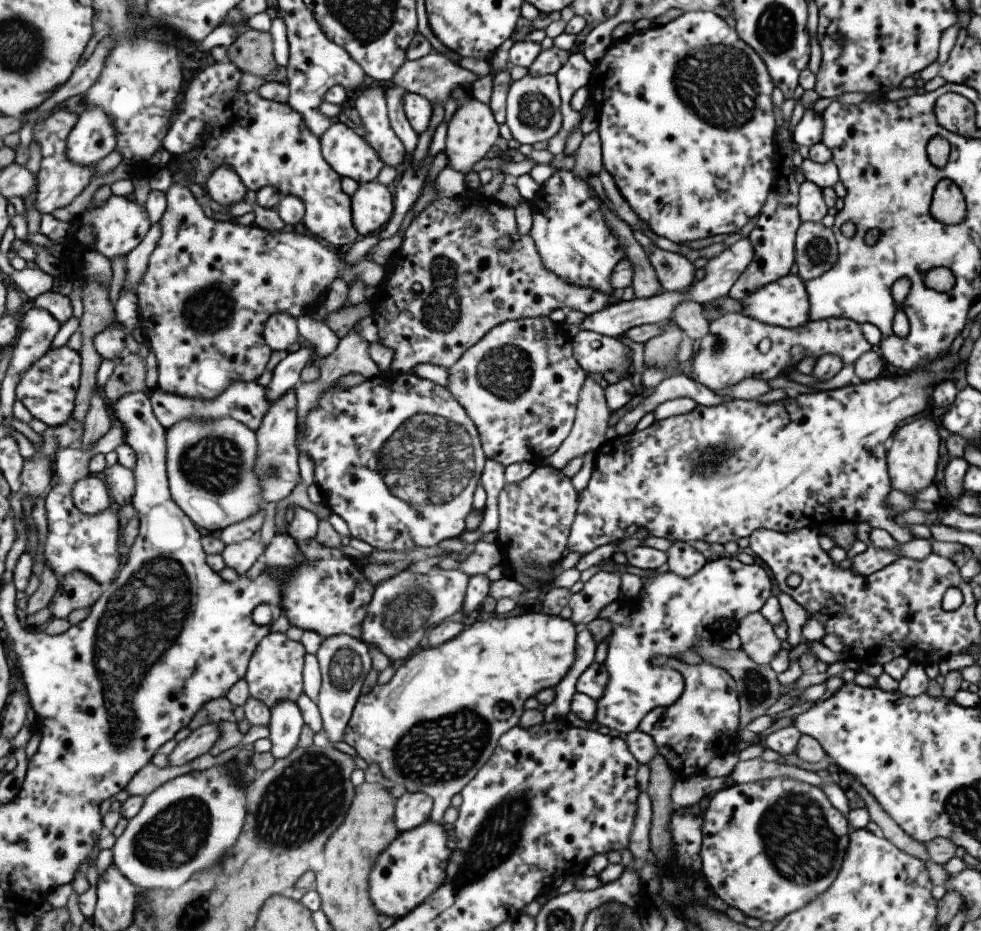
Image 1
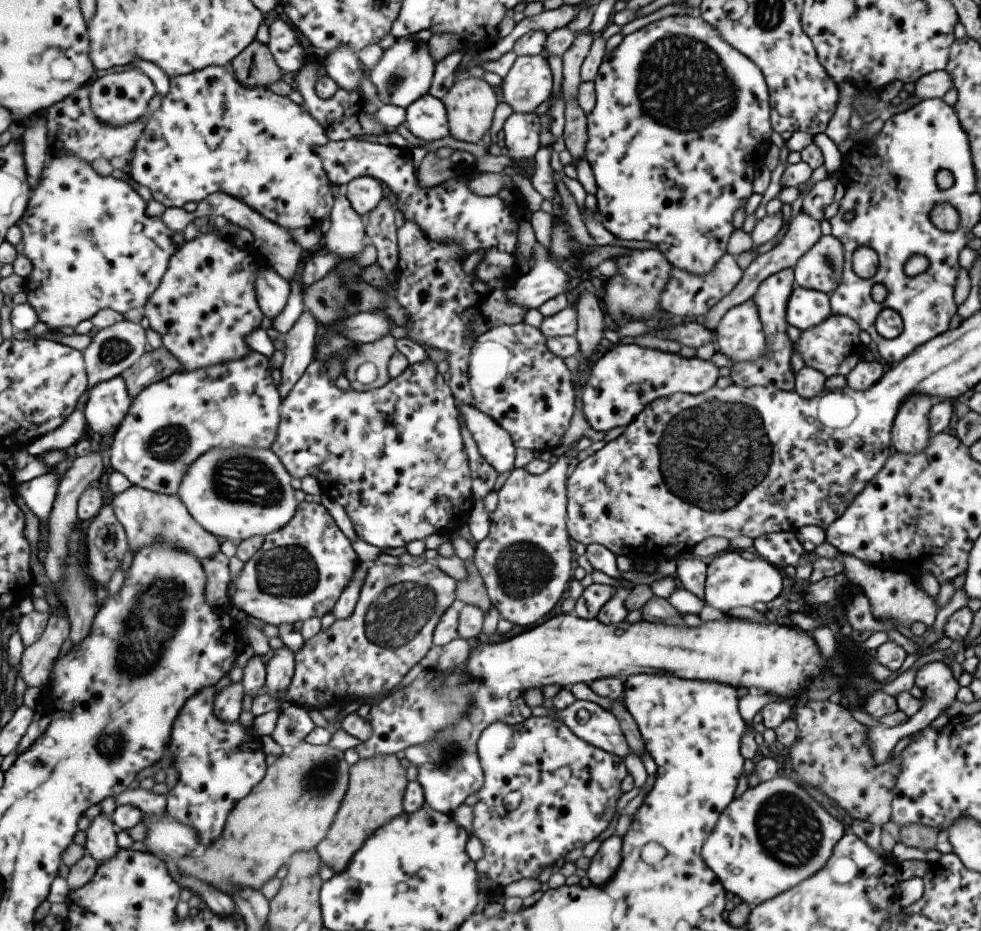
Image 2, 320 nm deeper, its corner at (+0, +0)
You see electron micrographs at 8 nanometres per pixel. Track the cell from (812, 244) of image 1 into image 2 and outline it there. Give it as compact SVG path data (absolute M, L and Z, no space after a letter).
M821 235L793 266L794 286L829 296L839 286L842 262L841 243L834 236Z

